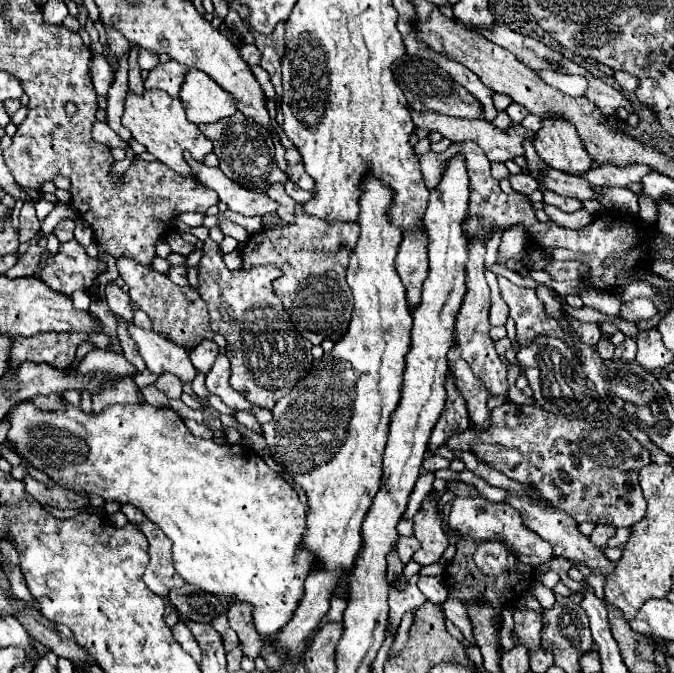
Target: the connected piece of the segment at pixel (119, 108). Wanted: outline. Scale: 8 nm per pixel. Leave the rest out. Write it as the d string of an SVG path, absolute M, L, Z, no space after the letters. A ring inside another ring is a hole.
M122 57L120 71L116 73L116 79L108 91L108 125L120 135L120 137L132 137L132 133L120 123L120 117L124 113L124 99L128 95L128 59Z

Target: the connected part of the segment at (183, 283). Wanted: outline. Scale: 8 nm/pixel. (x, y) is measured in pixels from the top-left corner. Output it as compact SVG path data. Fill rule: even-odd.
M170 267L168 279L174 281L176 285L180 285L180 287L188 287L188 285L190 285L188 279L186 279L186 269L184 269L184 267Z

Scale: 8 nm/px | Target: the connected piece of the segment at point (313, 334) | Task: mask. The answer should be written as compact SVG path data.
M296 205L296 223L284 225L278 229L262 229L260 233L250 235L250 239L240 249L242 265L240 269L252 269L252 265L276 265L284 271L282 277L278 277L272 287L274 293L282 299L284 311L290 315L290 321L298 329L298 333L308 339L312 345L320 345L324 339L338 341L340 335L348 329L350 315L354 309L352 291L346 285L346 269L350 261L350 253L356 247L358 241L358 225L356 223L324 223L322 219L304 215L300 211L300 205Z

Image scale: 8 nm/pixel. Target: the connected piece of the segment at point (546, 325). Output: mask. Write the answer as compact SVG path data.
M498 277L500 293L506 305L510 307L510 319L516 323L516 339L520 347L528 347L534 337L546 335L546 337L558 337L566 341L566 345L572 349L574 357L578 357L574 339L568 331L562 329L562 325L546 313L544 303L538 299L536 289L526 289L510 283L506 277Z

